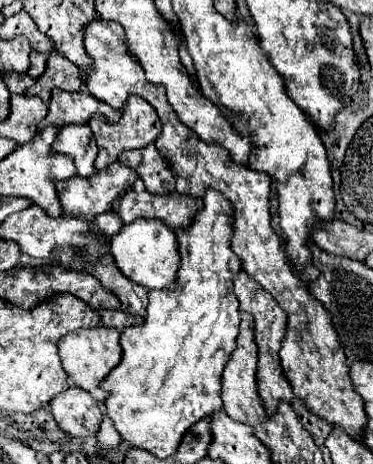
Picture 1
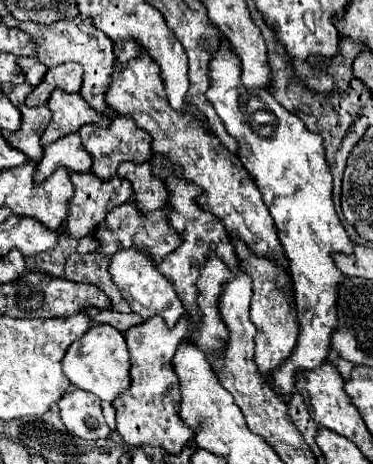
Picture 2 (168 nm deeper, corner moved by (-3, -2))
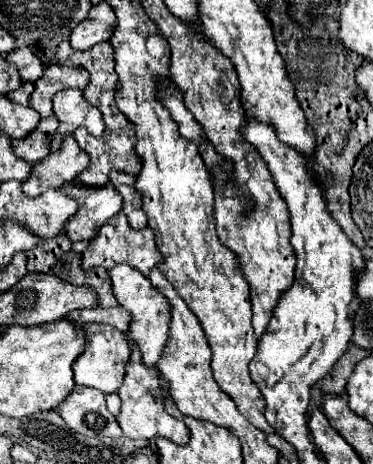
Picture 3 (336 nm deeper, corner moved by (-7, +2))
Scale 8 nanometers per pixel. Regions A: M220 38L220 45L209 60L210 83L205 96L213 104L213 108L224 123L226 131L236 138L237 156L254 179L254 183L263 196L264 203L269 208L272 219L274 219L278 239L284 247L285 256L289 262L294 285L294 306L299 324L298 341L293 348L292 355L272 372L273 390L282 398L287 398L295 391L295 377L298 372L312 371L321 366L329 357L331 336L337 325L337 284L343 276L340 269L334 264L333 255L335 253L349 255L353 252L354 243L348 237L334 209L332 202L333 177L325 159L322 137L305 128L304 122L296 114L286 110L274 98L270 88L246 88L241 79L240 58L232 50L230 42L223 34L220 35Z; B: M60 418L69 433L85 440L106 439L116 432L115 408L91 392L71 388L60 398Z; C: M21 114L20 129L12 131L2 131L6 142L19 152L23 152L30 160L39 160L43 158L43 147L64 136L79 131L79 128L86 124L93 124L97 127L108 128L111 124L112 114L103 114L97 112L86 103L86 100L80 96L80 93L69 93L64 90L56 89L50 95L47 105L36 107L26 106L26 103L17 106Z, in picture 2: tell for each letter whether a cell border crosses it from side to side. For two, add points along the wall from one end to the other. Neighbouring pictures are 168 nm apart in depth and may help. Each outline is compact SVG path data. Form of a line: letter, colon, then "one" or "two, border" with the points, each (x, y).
A: one
B: two, border (101, 401), (102, 415), (112, 433)
C: two, border (47, 105), (51, 112), (51, 117), (40, 136), (40, 143), (43, 146)

